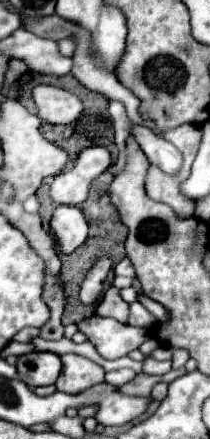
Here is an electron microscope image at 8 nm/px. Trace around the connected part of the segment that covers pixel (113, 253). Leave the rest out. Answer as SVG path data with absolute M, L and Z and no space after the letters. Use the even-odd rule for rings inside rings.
M105 171L103 175L99 175L93 185L91 185L91 191L89 191L89 197L85 201L85 217L89 221L89 237L87 241L75 249L71 255L59 255L61 263L63 263L63 269L61 269L61 281L63 281L63 287L65 287L65 296L67 307L65 307L65 315L63 315L63 323L69 325L69 323L79 323L91 315L95 315L95 305L83 305L79 301L79 287L81 287L81 281L85 279L87 271L93 267L93 263L99 259L99 257L109 257L113 261L121 261L125 257L125 237L127 237L127 227L121 223L119 219L119 213L117 209L113 207L111 199L109 199L109 185L113 181L113 173L111 171Z

